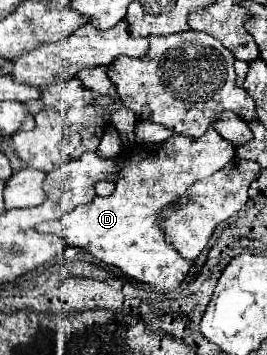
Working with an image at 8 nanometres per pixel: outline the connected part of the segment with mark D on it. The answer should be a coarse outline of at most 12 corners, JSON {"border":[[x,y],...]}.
{"border":[[210,127],[134,147],[112,195],[36,231],[162,291],[190,263],[160,209],[222,169],[234,145]]}

